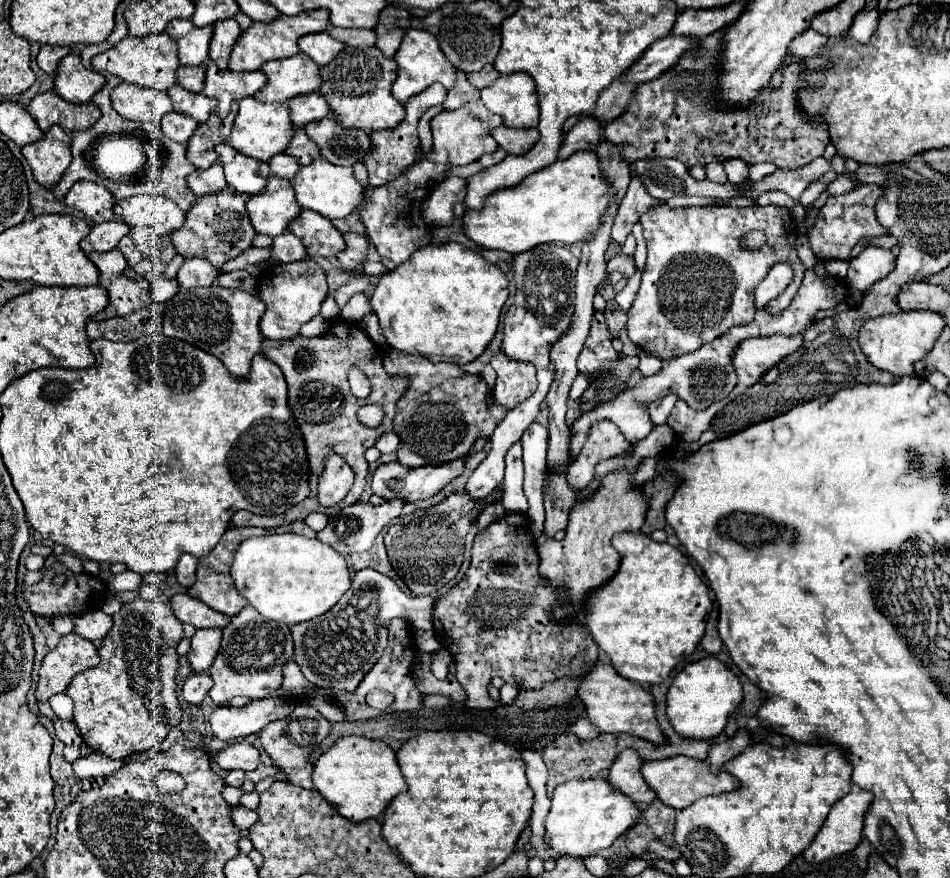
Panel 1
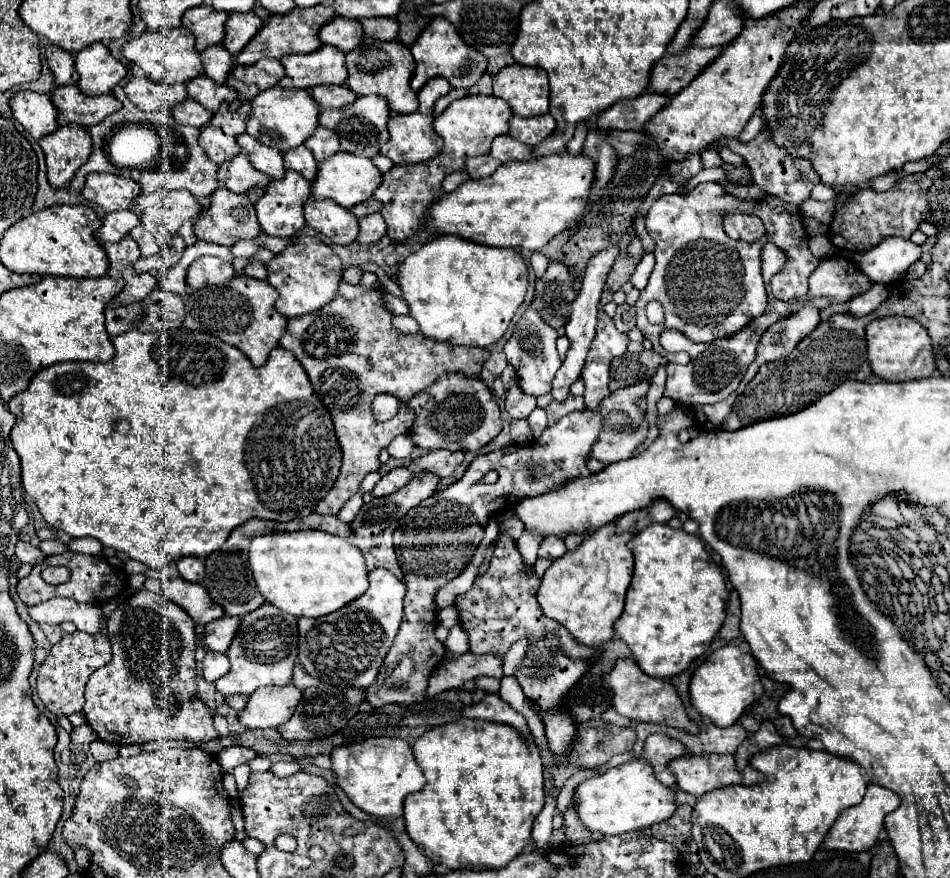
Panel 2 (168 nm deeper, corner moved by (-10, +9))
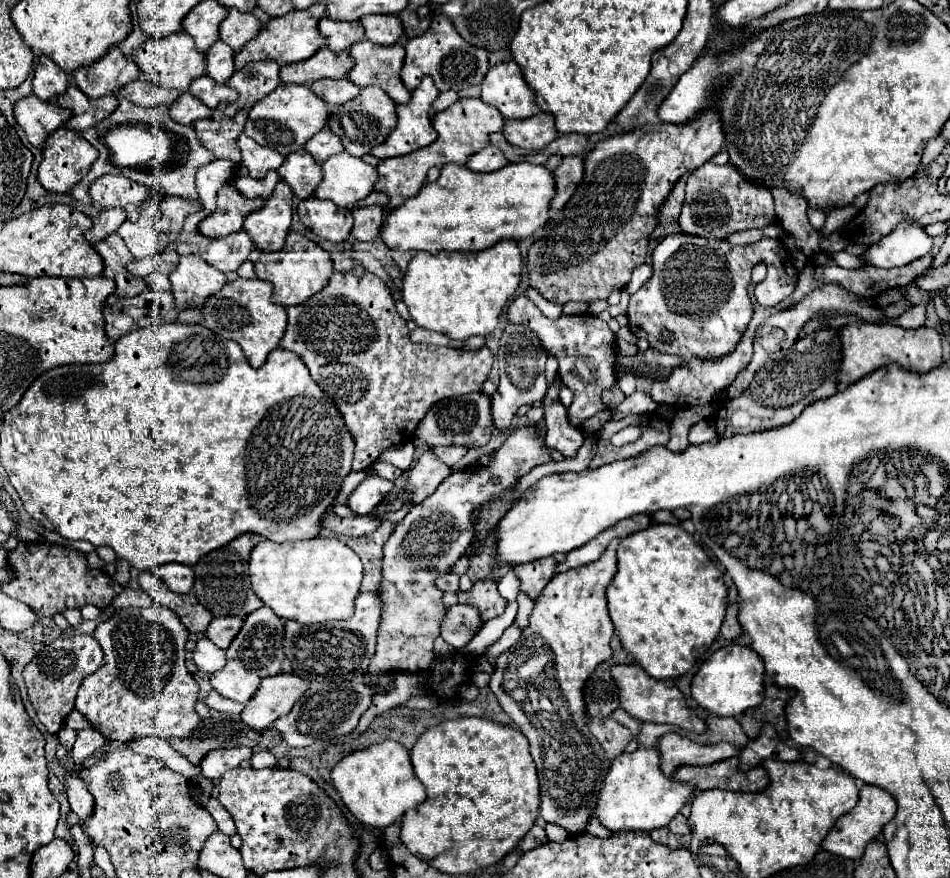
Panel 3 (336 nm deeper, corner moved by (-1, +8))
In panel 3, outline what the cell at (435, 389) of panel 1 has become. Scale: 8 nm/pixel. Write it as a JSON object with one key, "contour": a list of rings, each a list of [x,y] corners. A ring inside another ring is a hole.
{"contour":[[[469,393],[459,397],[449,397],[445,401],[437,401],[423,421],[419,421],[413,437],[415,447],[439,447],[439,445],[463,445],[463,447],[483,447],[489,443],[493,431],[491,421],[491,399],[485,393]]]}

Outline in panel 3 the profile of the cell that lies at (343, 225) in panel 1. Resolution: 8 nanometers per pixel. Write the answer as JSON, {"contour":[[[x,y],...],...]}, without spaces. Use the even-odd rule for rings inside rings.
{"contour":[[[373,191],[369,197],[365,197],[361,203],[357,203],[357,207],[369,207],[369,205],[387,205],[387,195],[379,193],[379,191]]]}

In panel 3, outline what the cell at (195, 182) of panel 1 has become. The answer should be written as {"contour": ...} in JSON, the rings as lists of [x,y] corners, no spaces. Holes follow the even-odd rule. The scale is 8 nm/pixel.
{"contour":[[[239,163],[239,173],[233,179],[233,187],[239,189],[239,193],[243,193],[245,197],[263,197],[263,199],[267,199],[271,195],[273,187],[277,185],[277,181],[279,181],[277,171],[267,173],[267,177],[263,177],[263,179],[253,179],[251,175],[245,173],[243,165]]]}

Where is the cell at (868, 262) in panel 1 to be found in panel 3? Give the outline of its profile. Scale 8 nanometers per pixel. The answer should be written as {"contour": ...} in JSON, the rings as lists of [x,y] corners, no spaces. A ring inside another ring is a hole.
{"contour":[[[901,225],[863,253],[865,267],[901,267],[927,255],[931,245],[933,239],[925,233],[925,229],[917,225]]]}

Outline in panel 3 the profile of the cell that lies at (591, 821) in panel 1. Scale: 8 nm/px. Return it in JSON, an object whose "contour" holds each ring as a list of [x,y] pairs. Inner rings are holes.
{"contour":[[[637,749],[613,759],[611,769],[603,779],[603,787],[599,789],[597,803],[591,807],[591,817],[599,819],[599,823],[613,833],[639,829],[651,831],[665,827],[681,811],[693,791],[695,789],[689,783],[667,779],[661,773],[657,749]]]}

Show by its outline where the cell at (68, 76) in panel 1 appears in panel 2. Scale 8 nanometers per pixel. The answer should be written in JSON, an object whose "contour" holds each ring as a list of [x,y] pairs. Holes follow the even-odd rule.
{"contour":[[[92,44],[74,56],[76,70],[80,74],[78,88],[86,96],[100,96],[110,94],[116,84],[120,84],[126,74],[128,66],[116,60],[104,44]]]}

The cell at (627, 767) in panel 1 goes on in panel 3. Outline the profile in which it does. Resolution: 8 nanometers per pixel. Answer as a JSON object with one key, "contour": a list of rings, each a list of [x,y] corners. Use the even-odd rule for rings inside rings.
{"contour":[[[667,733],[657,741],[659,757],[661,757],[661,771],[667,773],[667,777],[673,777],[675,769],[679,765],[709,765],[717,763],[729,757],[739,755],[739,749],[733,745],[697,745],[689,741],[687,737],[681,737],[677,733]]]}

